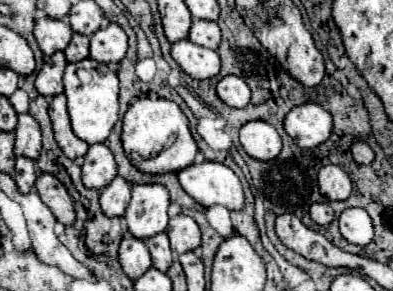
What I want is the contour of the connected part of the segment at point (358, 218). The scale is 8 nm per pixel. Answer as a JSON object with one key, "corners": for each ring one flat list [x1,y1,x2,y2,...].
{"corners":[[348,208,340,214,340,232,342,236,358,246,366,246,374,238,372,218,364,208]]}

